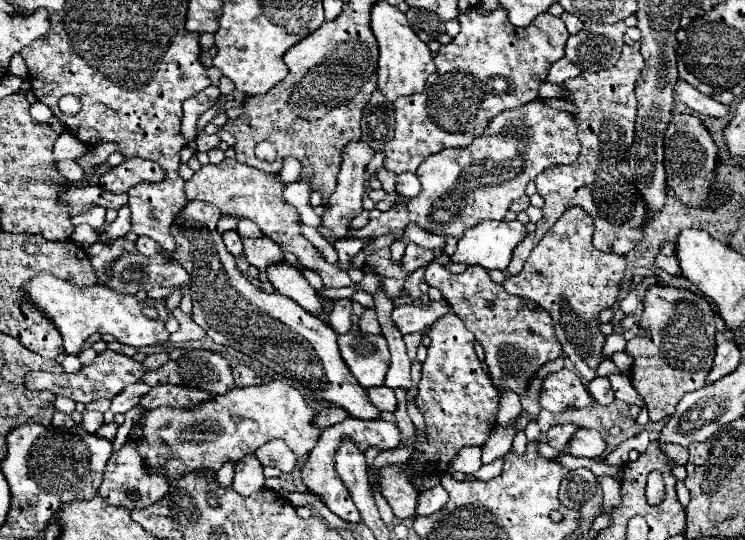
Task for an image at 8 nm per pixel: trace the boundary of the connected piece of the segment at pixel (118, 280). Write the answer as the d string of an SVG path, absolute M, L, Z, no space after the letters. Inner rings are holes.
M141 253L123 255L113 263L113 275L107 287L123 293L149 291L153 287L189 285L189 275L179 263L167 263L161 255L145 257Z

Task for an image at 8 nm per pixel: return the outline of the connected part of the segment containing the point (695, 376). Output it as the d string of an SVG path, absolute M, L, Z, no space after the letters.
M653 285L645 295L641 327L649 329L651 335L631 339L625 351L635 359L631 367L631 383L645 399L649 417L655 423L673 415L685 393L705 385L715 357L715 311L703 297L693 295L691 291Z

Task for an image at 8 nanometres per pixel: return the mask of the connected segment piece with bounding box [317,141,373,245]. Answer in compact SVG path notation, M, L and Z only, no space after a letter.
M363 141L349 143L345 147L345 151L343 151L343 167L339 171L337 189L327 199L325 211L321 215L321 225L317 227L319 235L325 241L329 241L331 245L335 241L341 241L341 239L349 239L351 237L351 227L349 227L351 225L351 219L357 217L363 211L361 199L363 199L363 193L365 193L365 171L367 171L367 165L369 165L371 159L373 159L373 149L367 147L367 143L363 143Z

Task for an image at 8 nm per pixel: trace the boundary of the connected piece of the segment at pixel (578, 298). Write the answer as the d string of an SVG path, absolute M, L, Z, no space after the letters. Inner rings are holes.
M579 207L567 209L533 249L523 271L513 277L513 295L535 301L553 317L555 337L563 345L563 353L587 381L597 377L595 369L605 361L605 335L599 331L599 313L617 303L627 267L625 257L597 251L591 243L591 233L591 217Z

